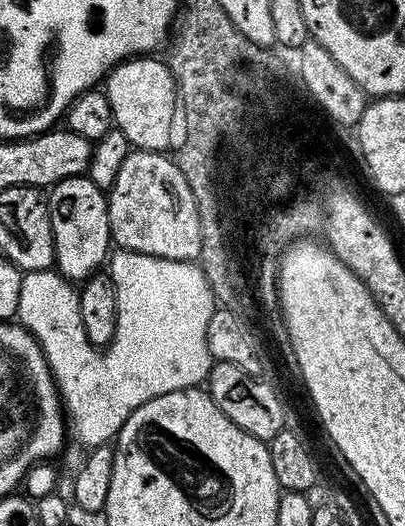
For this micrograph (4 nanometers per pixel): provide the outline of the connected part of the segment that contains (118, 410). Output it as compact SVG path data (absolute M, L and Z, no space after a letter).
M121 249L115 250L108 259L108 274L114 281L114 292L116 293L116 301L118 302L118 316L116 317L116 333L114 339L110 342L110 346L105 350L93 347L88 341L88 333L84 333L84 321L80 321L80 301L78 300L78 291L62 291L68 287L67 280L63 279L61 275L55 273L53 270L48 271L32 271L23 278L22 293L23 296L30 297L37 291L54 291L50 295L50 299L54 303L62 302L62 323L34 323L29 324L28 330L31 335L37 339L42 347L44 357L50 366L50 372L54 378L54 383L58 386L58 394L62 397L62 406L65 414L68 416L68 427L80 442L86 446L86 449L93 449L95 447L107 446L117 436L118 431L124 425L124 421L128 421L128 417L136 409L140 409L140 405L144 405L150 399L160 397L164 393L172 393L173 391L184 391L187 389L194 389L199 386L198 383L207 378L210 374L212 360L210 357L210 350L208 349L208 321L212 317L212 313L216 310L216 296L210 289L210 283L206 280L206 274L202 272L201 266L197 262L191 261L185 263L184 261L168 261L160 257L148 257L141 255L135 251L123 251Z

